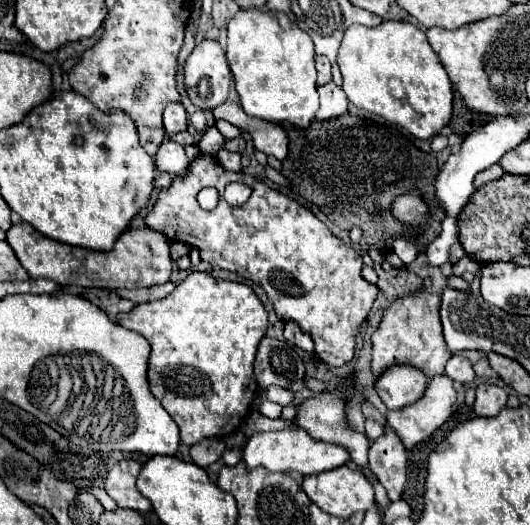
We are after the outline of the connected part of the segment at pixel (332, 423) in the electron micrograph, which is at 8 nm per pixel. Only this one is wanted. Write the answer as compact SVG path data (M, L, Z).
M353 369L351 373L345 375L343 383L339 383L333 391L325 391L325 393L319 393L307 401L303 401L301 405L297 405L297 415L295 415L295 423L299 427L303 427L309 435L313 435L313 439L319 439L319 441L325 441L325 443L335 443L339 447L345 447L351 455L351 459L363 467L367 471L369 477L373 477L373 473L367 469L367 451L369 451L369 441L365 435L361 435L359 431L355 431L351 425L349 425L349 419L347 419L347 403L349 403L349 389L355 389L355 383L357 383L357 371Z

